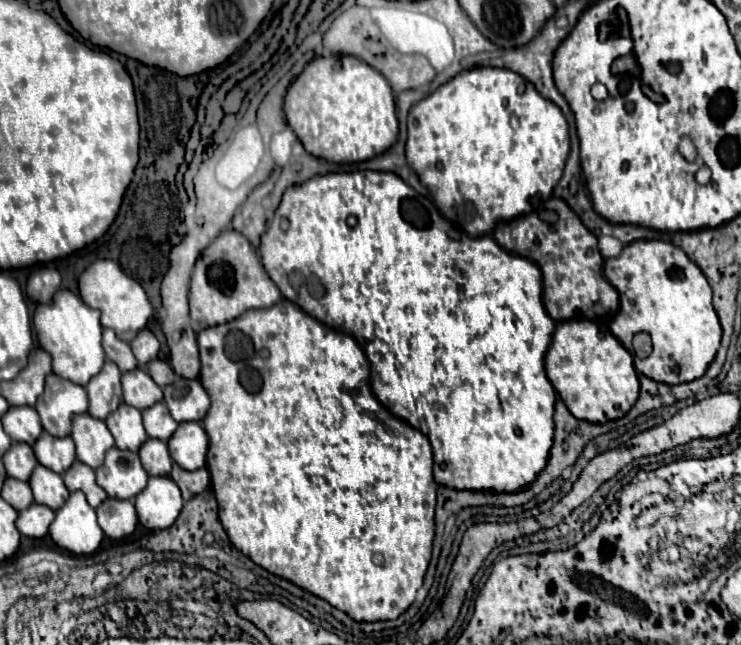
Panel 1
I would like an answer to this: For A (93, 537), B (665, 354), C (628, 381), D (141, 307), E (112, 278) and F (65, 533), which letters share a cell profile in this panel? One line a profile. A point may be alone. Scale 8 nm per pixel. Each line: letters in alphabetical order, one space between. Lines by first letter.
A F
B
C
D E

